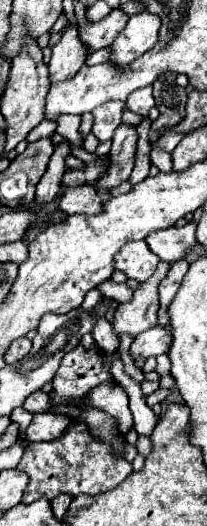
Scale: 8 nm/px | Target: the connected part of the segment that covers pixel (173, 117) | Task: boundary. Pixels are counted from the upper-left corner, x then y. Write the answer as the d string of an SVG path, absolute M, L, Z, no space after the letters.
M165 72L153 82L153 96L157 102L157 110L161 112L161 116L151 124L153 130L175 126L185 116L187 92L175 82L175 78L177 78L175 72L171 74Z

